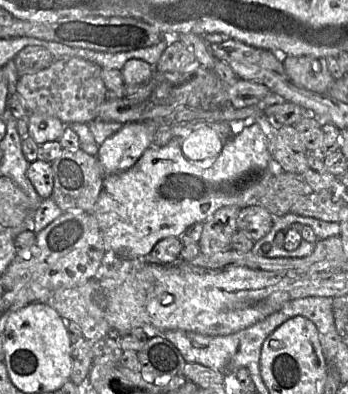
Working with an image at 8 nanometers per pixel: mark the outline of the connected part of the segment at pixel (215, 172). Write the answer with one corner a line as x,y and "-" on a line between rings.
255,122
225,141
221,152
214,157
190,161
182,152
180,140
172,139
165,146
148,148
132,168
106,175
92,213
98,222
107,253
145,259
160,240
180,237
192,224
204,223
222,207
236,206
242,209
257,205
273,177
283,171
275,164
268,149
268,142
269,138

